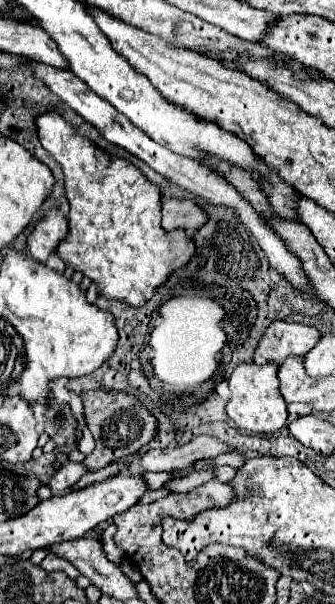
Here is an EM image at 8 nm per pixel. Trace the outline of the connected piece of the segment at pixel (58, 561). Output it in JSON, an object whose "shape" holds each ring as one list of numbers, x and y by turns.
{"shape":[[48,554,44,560,42,560,42,564,40,564,40,566,42,566,42,568,47,572,63,571,74,581,78,576,80,576,80,572,78,572,78,570,76,570,68,560,54,554]]}

